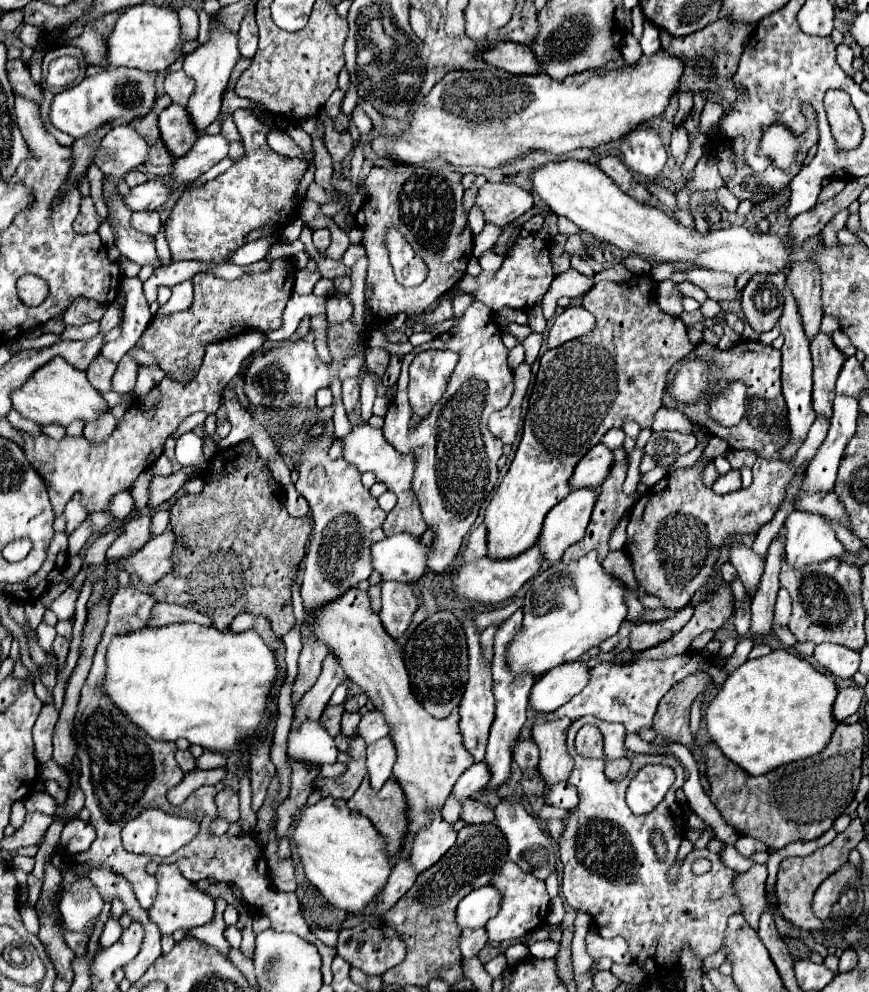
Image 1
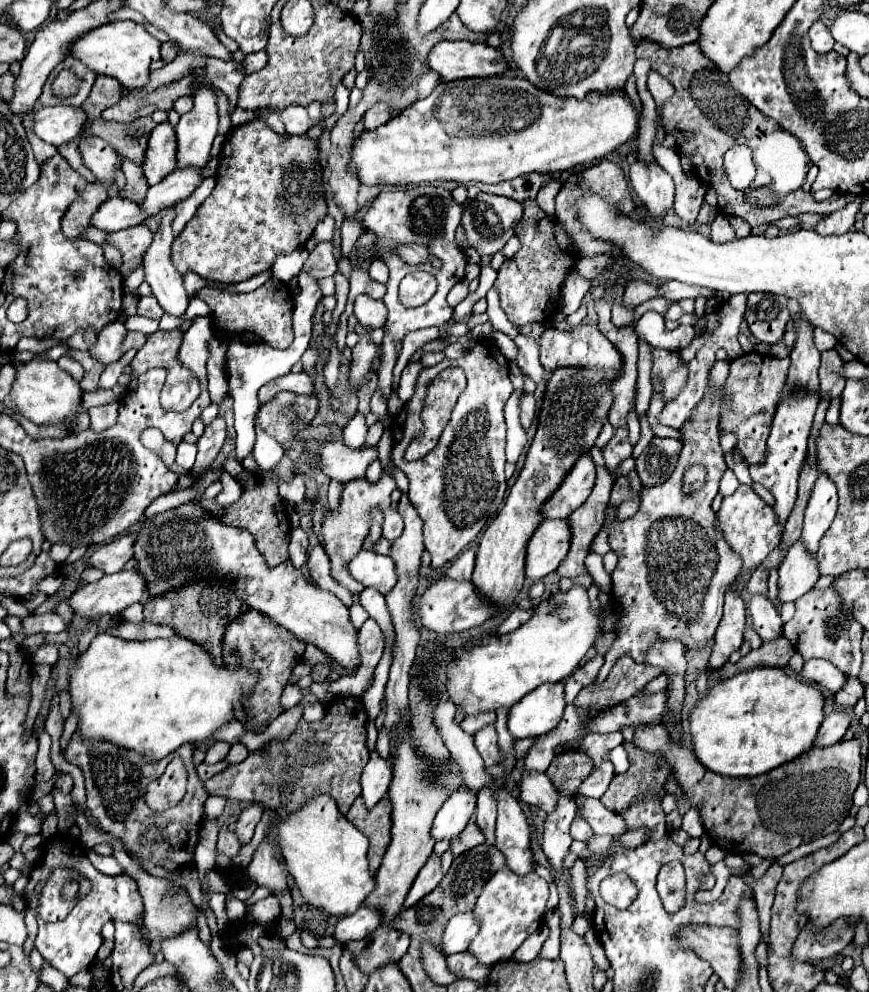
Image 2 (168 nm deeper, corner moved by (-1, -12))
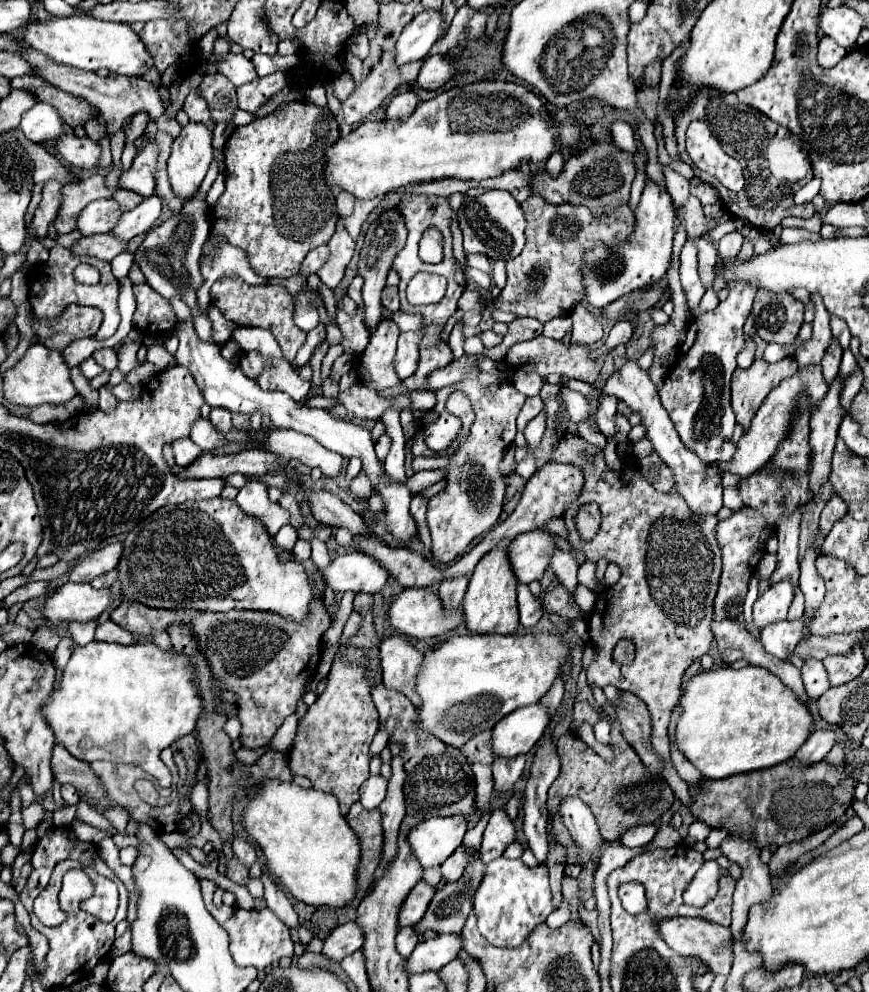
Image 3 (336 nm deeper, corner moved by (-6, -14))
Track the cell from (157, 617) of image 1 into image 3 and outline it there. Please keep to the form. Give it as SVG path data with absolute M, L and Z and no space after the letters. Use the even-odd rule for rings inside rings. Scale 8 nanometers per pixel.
M111 620L97 626L95 640L99 640L99 642L117 642L117 644L133 644L135 642L133 636L127 634L127 630L123 630L121 626L117 626Z

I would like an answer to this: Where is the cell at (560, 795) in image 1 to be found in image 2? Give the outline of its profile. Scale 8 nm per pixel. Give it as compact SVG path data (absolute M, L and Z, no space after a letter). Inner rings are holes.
M586 798L580 806L580 816L590 824L594 834L620 834L626 832L624 820L602 806L596 798Z

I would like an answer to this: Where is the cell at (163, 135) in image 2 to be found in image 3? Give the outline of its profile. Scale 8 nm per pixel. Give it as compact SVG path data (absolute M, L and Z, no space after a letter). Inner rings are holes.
M149 142L133 160L131 168L119 176L119 188L131 190L143 198L151 196L155 190L155 170L157 170L159 148L155 142Z

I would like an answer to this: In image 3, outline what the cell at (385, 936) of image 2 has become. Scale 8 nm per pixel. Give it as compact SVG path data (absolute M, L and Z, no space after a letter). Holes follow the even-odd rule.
M401 928L397 932L397 952L403 958L407 958L413 952L413 948L417 946L417 942L419 942L419 938L417 938L417 934L415 934L413 928Z

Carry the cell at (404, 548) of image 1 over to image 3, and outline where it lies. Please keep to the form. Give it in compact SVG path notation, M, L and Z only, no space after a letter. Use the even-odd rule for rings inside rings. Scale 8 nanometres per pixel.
M349 552L335 560L325 570L319 570L321 580L335 592L381 592L389 574L373 558L361 552Z

